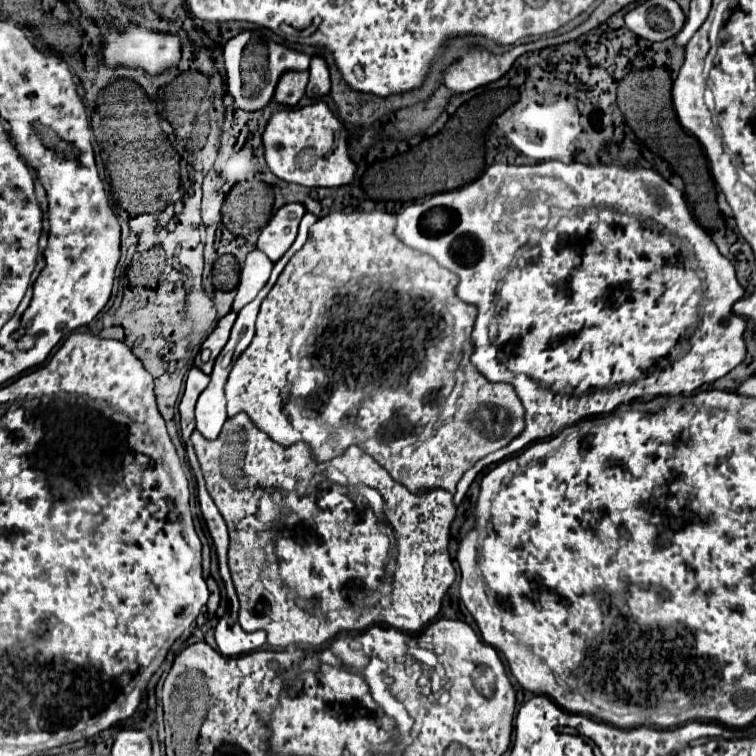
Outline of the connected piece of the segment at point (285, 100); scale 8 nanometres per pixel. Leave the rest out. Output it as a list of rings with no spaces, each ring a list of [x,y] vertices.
[[[291,71],[291,73],[283,75],[283,79],[279,81],[279,87],[275,89],[275,101],[285,107],[295,107],[301,101],[301,97],[305,95],[307,79],[309,79],[307,71],[301,71],[301,73]]]

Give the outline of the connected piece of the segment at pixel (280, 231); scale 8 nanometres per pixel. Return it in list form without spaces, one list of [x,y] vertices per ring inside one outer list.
[[[301,203],[283,205],[263,227],[257,241],[257,249],[261,249],[273,263],[279,261],[283,253],[293,245],[303,215],[305,215],[305,207]]]

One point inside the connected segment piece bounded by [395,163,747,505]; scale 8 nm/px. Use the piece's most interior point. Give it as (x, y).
(597, 317)

